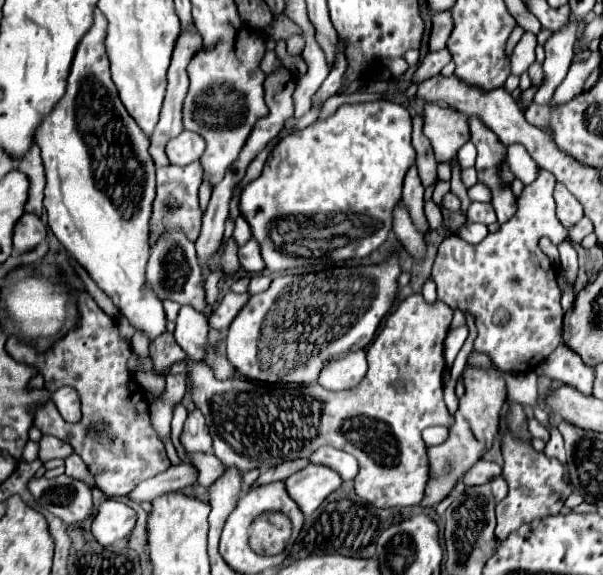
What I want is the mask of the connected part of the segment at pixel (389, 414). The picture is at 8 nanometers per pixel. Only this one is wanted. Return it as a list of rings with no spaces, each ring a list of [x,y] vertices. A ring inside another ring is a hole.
[[[411,294],[409,298],[401,300],[399,306],[387,316],[383,328],[379,330],[377,338],[369,344],[367,348],[367,362],[369,362],[369,370],[365,374],[365,378],[351,390],[341,390],[341,392],[329,392],[325,388],[321,388],[319,384],[307,384],[307,386],[287,386],[287,384],[269,384],[269,382],[259,382],[259,380],[249,380],[249,378],[241,378],[241,376],[231,376],[225,380],[219,380],[213,372],[213,368],[209,368],[209,364],[205,362],[191,362],[191,360],[181,360],[169,366],[167,374],[187,374],[191,380],[191,398],[195,402],[195,406],[205,414],[207,418],[207,426],[213,438],[213,454],[225,464],[225,466],[235,466],[239,472],[247,472],[247,470],[269,470],[281,462],[287,460],[297,460],[297,458],[307,458],[309,454],[313,454],[313,450],[317,450],[319,446],[333,446],[333,448],[341,448],[349,454],[353,454],[359,462],[359,476],[355,478],[355,492],[357,496],[361,496],[363,500],[371,502],[377,508],[395,508],[395,506],[415,506],[421,502],[423,498],[423,486],[425,486],[425,478],[427,478],[427,454],[425,454],[425,442],[421,438],[423,428],[427,426],[453,426],[455,418],[453,414],[447,410],[445,402],[443,402],[443,394],[441,394],[441,372],[445,370],[445,358],[443,358],[443,340],[449,332],[451,326],[451,318],[453,318],[453,310],[449,310],[449,306],[443,306],[443,302],[437,302],[435,306],[425,304],[425,300],[421,298],[421,294]]]

